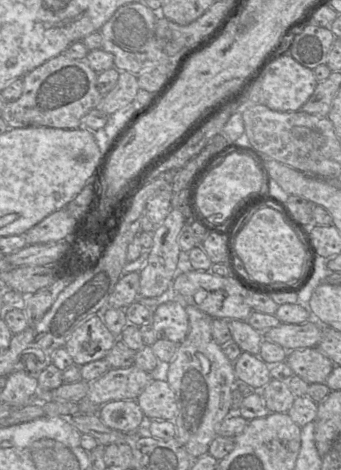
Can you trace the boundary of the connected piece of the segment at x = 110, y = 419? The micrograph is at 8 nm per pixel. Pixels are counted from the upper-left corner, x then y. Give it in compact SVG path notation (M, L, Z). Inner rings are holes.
M136 400L109 401L97 414L106 426L123 433L137 433L145 423L145 415Z

